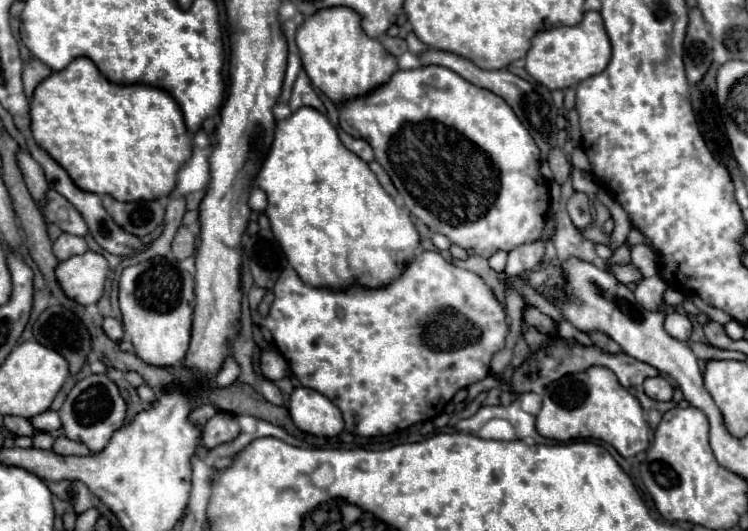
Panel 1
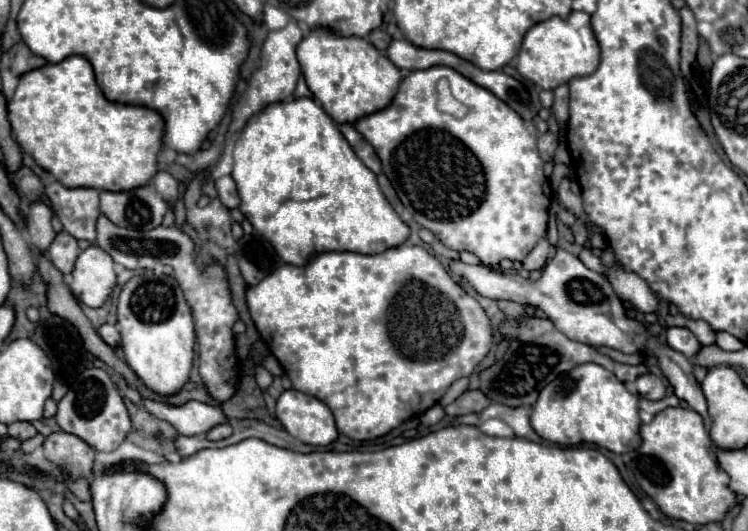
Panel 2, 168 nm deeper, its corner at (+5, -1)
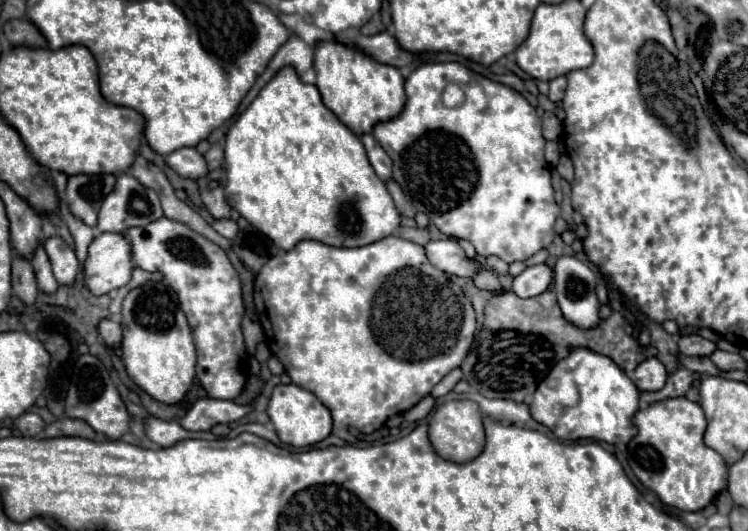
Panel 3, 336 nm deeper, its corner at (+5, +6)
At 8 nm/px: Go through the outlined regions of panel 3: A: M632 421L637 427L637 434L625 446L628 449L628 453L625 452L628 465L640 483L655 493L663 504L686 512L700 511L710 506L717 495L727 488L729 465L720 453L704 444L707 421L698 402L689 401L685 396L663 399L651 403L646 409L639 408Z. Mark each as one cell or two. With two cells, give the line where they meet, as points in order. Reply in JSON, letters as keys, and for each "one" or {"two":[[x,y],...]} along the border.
{"A":"one"}

